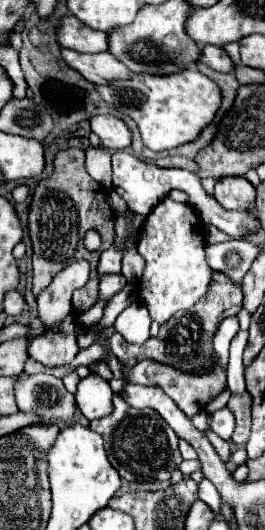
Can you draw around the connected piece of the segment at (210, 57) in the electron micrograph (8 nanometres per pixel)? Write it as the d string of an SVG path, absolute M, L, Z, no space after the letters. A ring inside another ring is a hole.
M205 46L201 52L201 62L211 66L217 72L231 72L235 68L229 54L219 46Z

